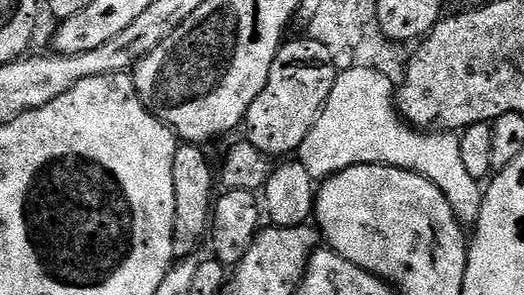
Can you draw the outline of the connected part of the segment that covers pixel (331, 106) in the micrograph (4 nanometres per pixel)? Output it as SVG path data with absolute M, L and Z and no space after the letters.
M373 68L337 74L334 89L330 89L330 97L314 129L302 141L298 161L314 181L326 180L342 169L363 163L401 167L438 185L461 224L475 225L482 209L482 183L470 177L462 161L459 138L452 133L429 133L405 123L396 106L394 86Z

